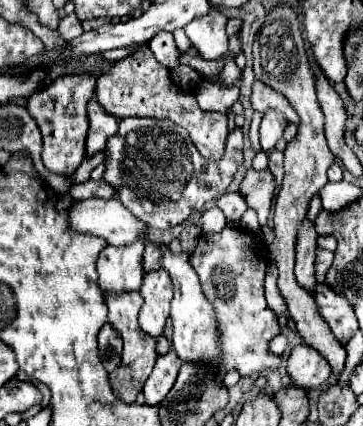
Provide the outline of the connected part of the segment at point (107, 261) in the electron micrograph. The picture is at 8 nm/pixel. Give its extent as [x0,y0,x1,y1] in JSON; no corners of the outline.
[97,237,143,291]

